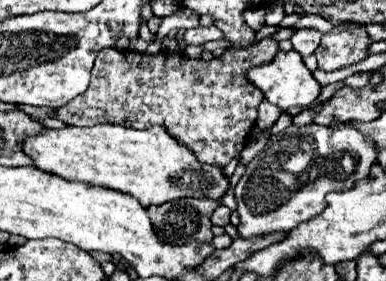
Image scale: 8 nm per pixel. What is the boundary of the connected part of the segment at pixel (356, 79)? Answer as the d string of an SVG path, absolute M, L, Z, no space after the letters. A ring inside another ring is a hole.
M362 72L362 74L352 74L344 80L346 86L352 86L352 88L364 88L368 84L368 78L370 78L370 72Z

